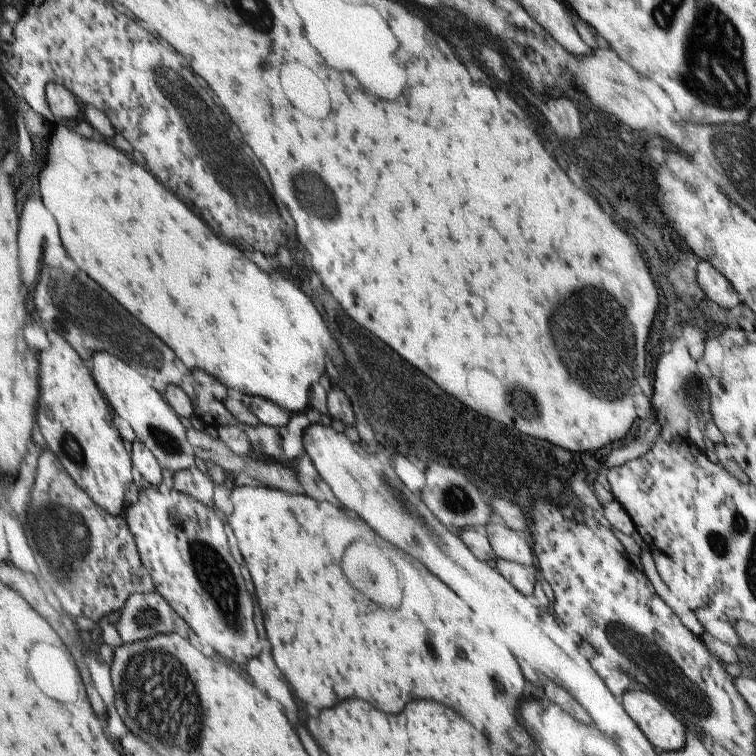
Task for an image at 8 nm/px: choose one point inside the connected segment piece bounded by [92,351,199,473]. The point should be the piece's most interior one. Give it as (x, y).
(157, 423)

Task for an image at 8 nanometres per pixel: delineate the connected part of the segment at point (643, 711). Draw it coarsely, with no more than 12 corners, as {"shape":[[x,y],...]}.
{"shape":[[637,686],[620,700],[653,746],[684,748],[684,724]]}

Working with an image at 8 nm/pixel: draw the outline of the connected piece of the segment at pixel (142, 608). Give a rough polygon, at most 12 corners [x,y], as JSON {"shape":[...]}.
{"shape":[[160,592],[134,593],[117,624],[126,643],[197,632]]}

